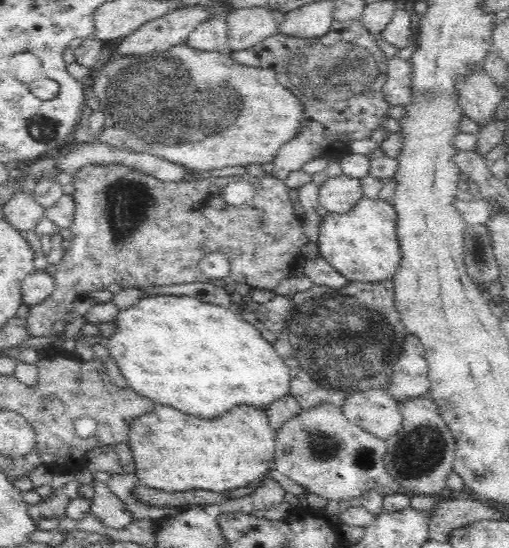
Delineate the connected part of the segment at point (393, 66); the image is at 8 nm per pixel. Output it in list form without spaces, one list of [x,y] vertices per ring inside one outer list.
[[[397,56],[387,65],[387,82],[383,89],[384,99],[391,106],[406,107],[415,102],[413,90],[413,65]]]

